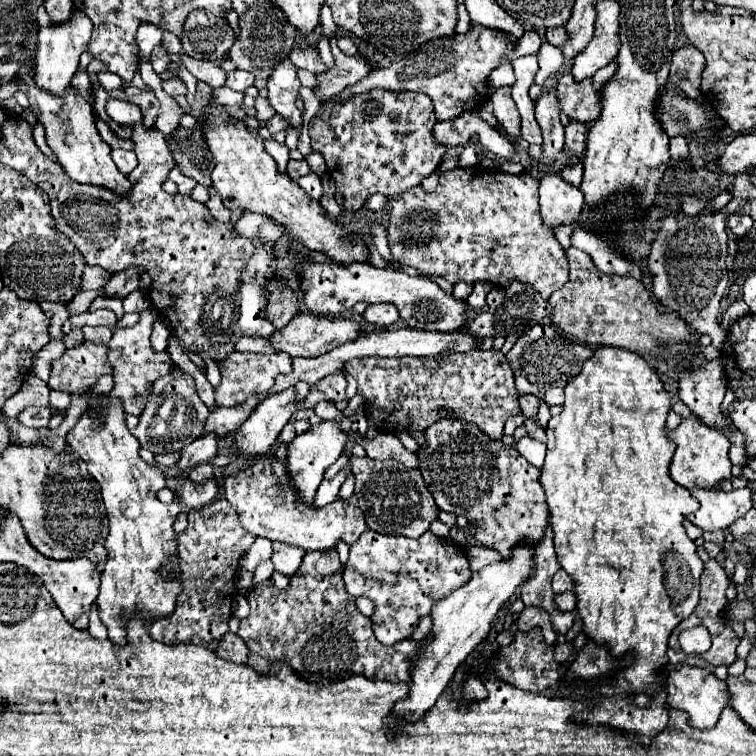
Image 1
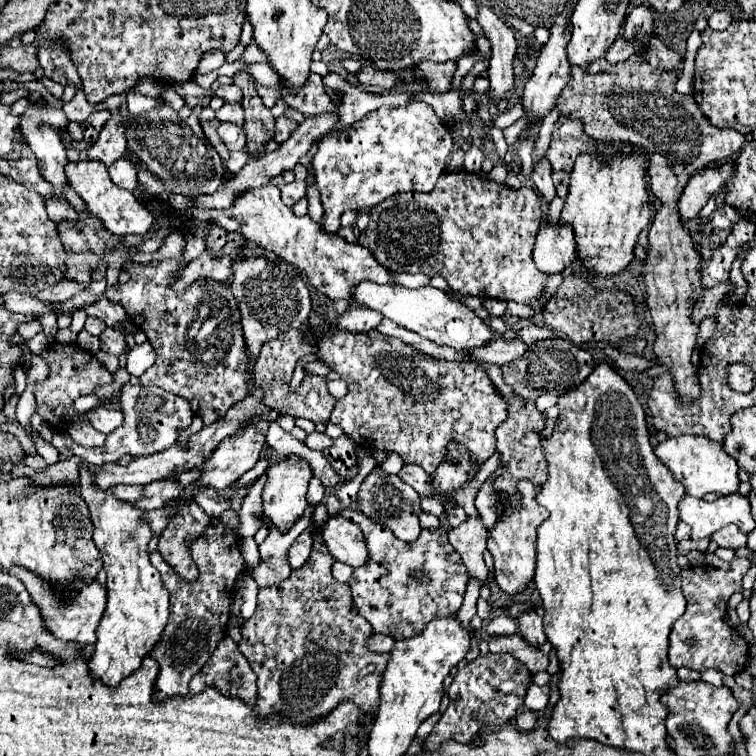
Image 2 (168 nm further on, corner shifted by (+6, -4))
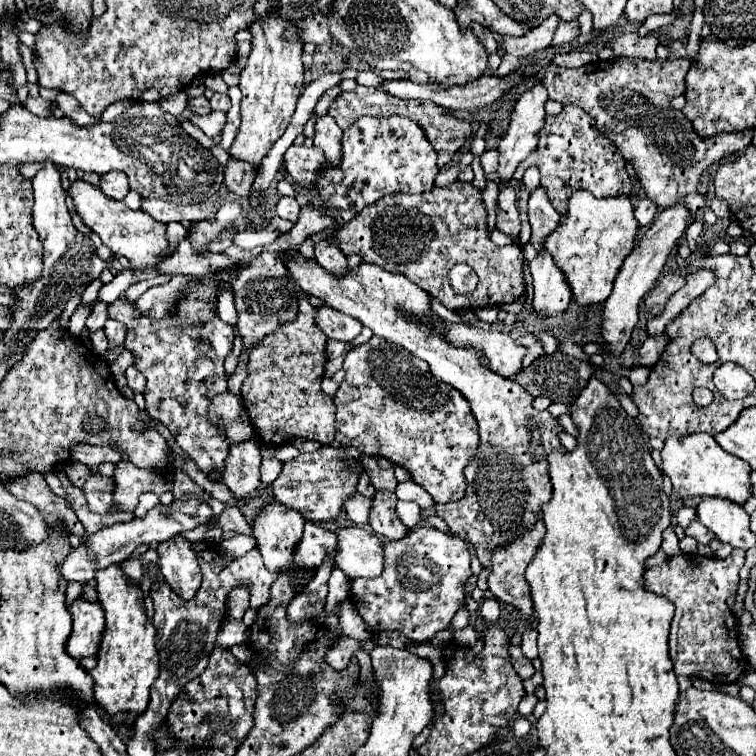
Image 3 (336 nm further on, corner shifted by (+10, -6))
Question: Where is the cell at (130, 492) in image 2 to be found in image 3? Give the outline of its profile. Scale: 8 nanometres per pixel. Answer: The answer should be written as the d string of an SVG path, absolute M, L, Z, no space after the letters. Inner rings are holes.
M94 473L92 479L88 479L88 483L84 483L82 489L84 489L86 493L88 493L88 491L108 491L108 493L112 493L114 481L112 481L110 477L104 477L104 475L100 475L100 473Z

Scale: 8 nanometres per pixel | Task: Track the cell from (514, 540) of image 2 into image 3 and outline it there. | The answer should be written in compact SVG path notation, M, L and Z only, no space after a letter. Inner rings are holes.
M542 519L536 521L536 525L526 531L520 539L514 539L512 543L504 545L504 547L496 547L492 551L492 573L488 577L488 589L492 591L492 595L498 599L498 601L504 601L504 603L512 603L518 611L518 615L524 619L524 621L530 621L534 611L532 611L532 597L530 597L530 589L528 589L528 583L524 579L524 571L528 567L528 563L532 561L532 555L536 553L536 547L540 545L540 539L544 537L544 523Z

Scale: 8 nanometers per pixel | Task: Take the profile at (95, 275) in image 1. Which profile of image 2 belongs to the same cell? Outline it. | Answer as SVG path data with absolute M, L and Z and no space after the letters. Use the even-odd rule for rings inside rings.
M60 281L52 285L52 289L44 289L44 293L36 293L38 301L48 301L48 303L60 303L70 299L74 293L82 291L84 285L78 285L76 281Z

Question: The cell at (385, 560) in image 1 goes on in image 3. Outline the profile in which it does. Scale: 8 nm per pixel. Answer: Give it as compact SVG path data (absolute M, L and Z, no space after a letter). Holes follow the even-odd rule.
M414 527L400 541L384 543L384 571L376 579L354 579L352 581L352 601L356 599L356 607L364 623L370 627L374 635L382 631L398 631L412 641L428 641L440 629L446 629L456 611L464 601L464 583L472 575L470 569L470 553L462 539L450 537L434 527Z

